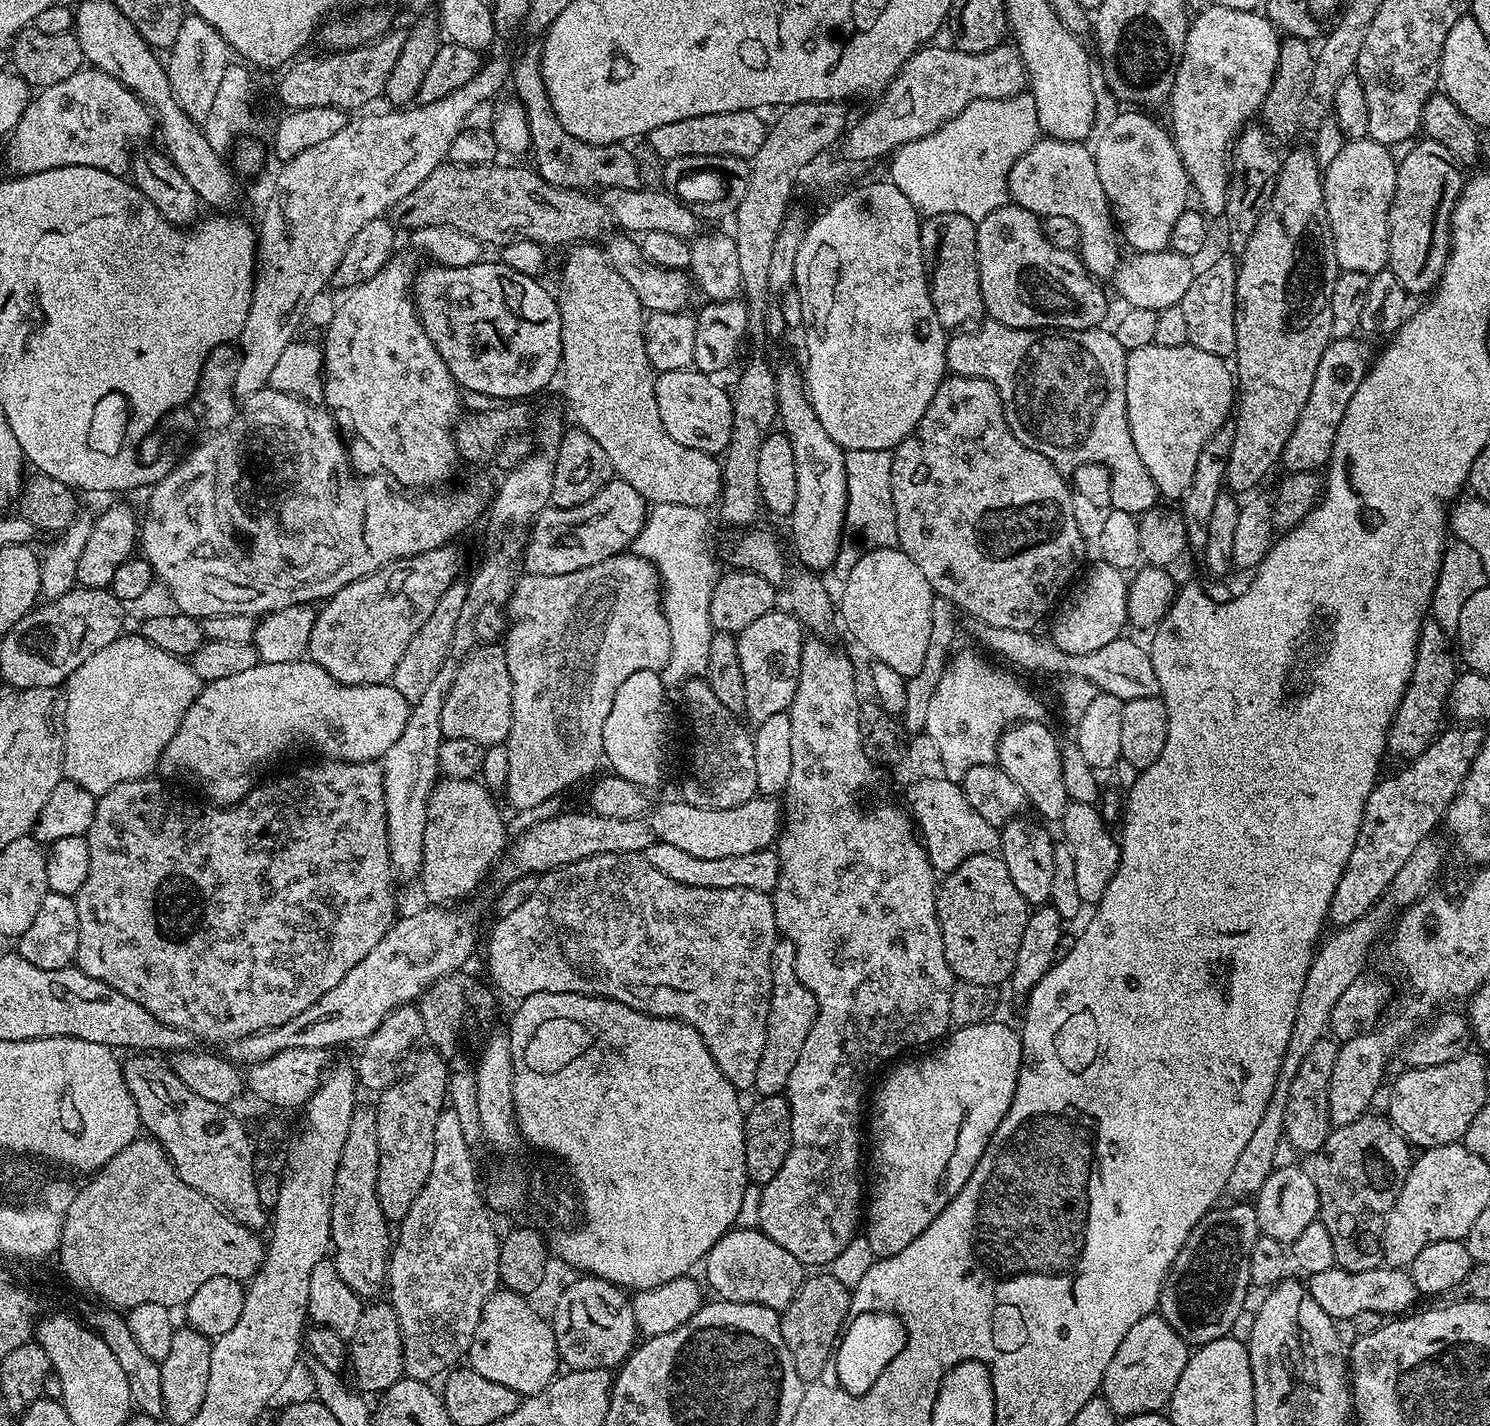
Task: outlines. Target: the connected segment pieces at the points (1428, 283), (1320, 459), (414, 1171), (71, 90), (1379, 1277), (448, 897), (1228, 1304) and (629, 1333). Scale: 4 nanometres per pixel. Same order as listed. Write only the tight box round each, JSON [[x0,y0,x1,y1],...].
[[1387,138,1466,297],[1280,338,1370,473],[375,1050,448,1222],[4,66,153,176],[1306,1266,1418,1321],[418,778,506,906],[1158,1202,1262,1346],[550,1277,638,1370]]

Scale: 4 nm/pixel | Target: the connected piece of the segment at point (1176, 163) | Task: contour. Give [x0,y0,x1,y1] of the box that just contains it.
[1094,110,1190,252]

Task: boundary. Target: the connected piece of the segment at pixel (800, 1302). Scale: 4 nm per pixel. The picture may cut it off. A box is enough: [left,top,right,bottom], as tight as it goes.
[780,1270,852,1382]

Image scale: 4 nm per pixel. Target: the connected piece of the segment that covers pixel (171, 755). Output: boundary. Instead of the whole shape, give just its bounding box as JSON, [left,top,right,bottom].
[158,658,410,806]

